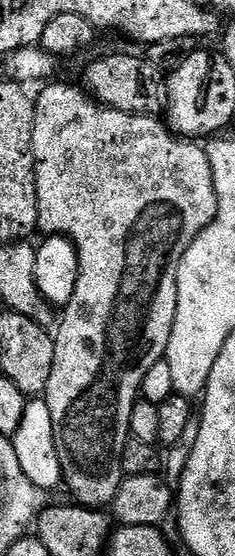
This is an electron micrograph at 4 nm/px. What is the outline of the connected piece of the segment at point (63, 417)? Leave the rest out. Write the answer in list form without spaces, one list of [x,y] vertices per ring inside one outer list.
[[[49,82],[44,85],[45,88],[41,93],[36,93],[35,107],[37,113],[33,119],[33,157],[35,158],[35,182],[37,183],[37,232],[45,236],[63,236],[68,238],[73,247],[77,250],[77,261],[79,262],[79,278],[75,282],[75,294],[71,298],[69,304],[64,305],[63,312],[65,317],[60,317],[59,328],[61,324],[61,333],[56,333],[53,345],[55,346],[55,366],[51,366],[51,382],[47,382],[47,390],[43,397],[47,410],[51,410],[51,422],[55,426],[55,450],[59,454],[59,466],[61,467],[61,478],[63,481],[64,491],[69,491],[74,501],[80,504],[83,508],[95,508],[105,510],[110,507],[115,498],[115,494],[119,494],[119,486],[121,481],[125,479],[126,474],[121,469],[121,459],[123,458],[123,450],[126,444],[129,443],[131,437],[129,434],[129,423],[131,422],[131,414],[133,408],[137,405],[141,383],[143,377],[146,376],[147,370],[151,370],[151,366],[155,366],[159,361],[165,359],[165,351],[167,350],[167,342],[171,338],[171,330],[175,326],[175,310],[177,309],[177,275],[179,274],[179,262],[183,258],[183,254],[187,254],[187,250],[191,246],[191,242],[195,242],[195,238],[207,227],[211,221],[217,217],[217,191],[215,190],[215,178],[211,174],[211,162],[209,156],[205,153],[204,147],[200,143],[194,142],[189,138],[182,138],[174,134],[168,123],[162,122],[155,116],[136,116],[135,114],[127,114],[120,112],[114,108],[108,108],[105,104],[98,104],[84,87],[73,84],[53,84],[57,82]]]

